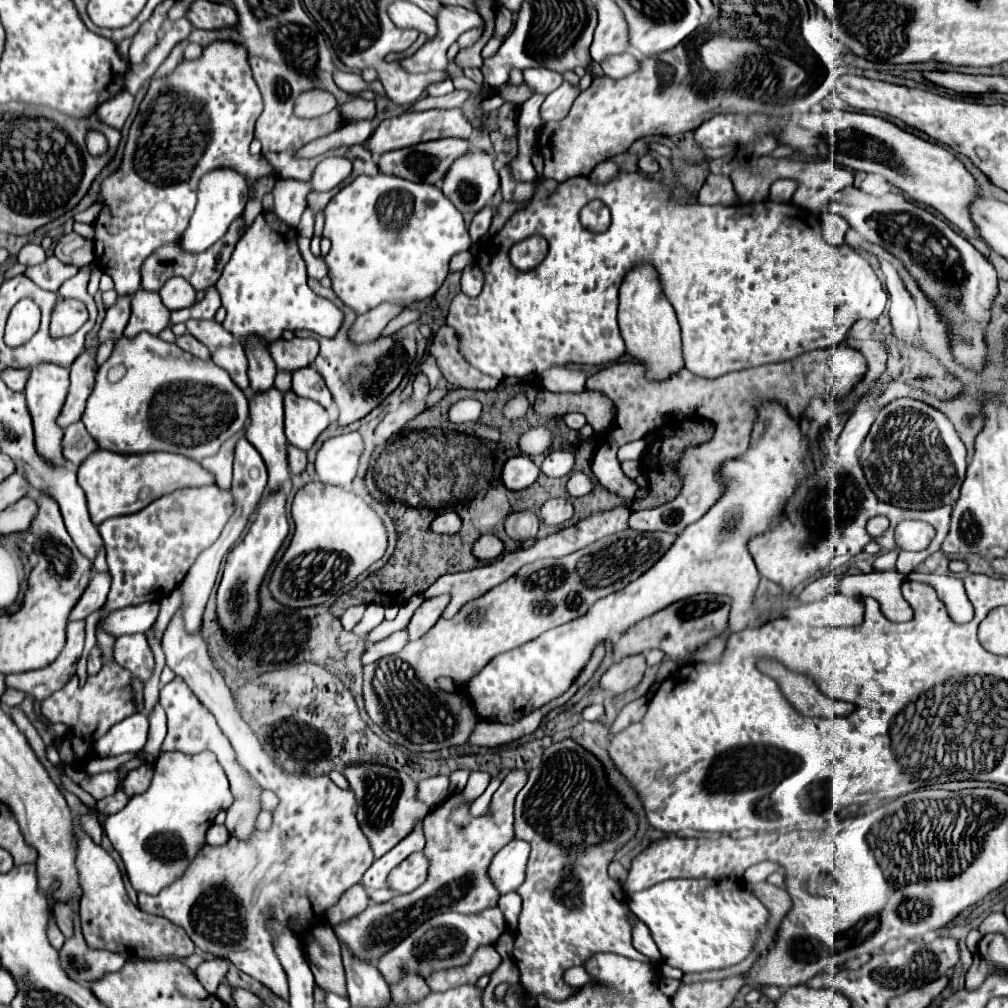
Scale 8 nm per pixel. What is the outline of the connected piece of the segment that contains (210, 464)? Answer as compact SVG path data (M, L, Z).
M237 433L237 437L231 437L229 441L225 441L225 445L219 449L217 455L213 457L207 457L201 461L203 469L207 469L209 473L213 473L215 477L215 485L219 485L221 489L229 491L231 489L231 463L233 463L233 449L235 449L235 443L237 439L243 435Z

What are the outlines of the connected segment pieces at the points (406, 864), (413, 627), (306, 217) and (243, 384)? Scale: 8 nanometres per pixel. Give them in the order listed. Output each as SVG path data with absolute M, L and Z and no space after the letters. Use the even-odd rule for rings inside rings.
M413 853L389 873L387 885L395 893L409 893L425 881L427 869L429 869L429 863L425 861L423 853Z
M435 597L435 599L425 599L421 603L421 607L413 613L409 625L407 625L407 633L409 633L409 641L417 641L421 635L425 635L441 617L441 609L445 609L445 601L449 601L449 597Z
M307 209L305 213L303 213L303 219L301 219L301 225L299 225L299 233L303 235L303 237L313 237L313 213Z
M235 341L233 345L227 347L217 347L211 353L211 361L217 363L219 367L223 367L231 379L245 391L249 387L249 377L247 377L247 357L243 351L243 345L239 341Z

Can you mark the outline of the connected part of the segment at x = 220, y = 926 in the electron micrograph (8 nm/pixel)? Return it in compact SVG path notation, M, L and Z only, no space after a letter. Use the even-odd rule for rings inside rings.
M183 607L175 611L163 633L163 651L167 655L167 667L175 671L215 715L239 763L263 789L271 789L281 803L273 811L273 827L269 831L257 831L257 837L249 843L231 837L227 845L221 847L205 845L179 881L163 889L157 897L139 893L139 909L177 923L199 949L229 959L237 969L261 981L279 997L289 999L287 975L273 953L273 939L265 923L269 919L279 919L305 943L313 925L325 921L329 905L335 905L345 889L361 881L363 873L373 863L373 851L355 817L355 795L349 789L339 789L327 775L297 777L281 773L281 769L273 765L273 759L261 749L249 725L241 721L229 687L207 655L201 629L197 629L197 633L185 629Z

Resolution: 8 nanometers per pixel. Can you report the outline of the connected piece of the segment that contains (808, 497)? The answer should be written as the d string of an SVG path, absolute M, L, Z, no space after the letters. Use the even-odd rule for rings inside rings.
M879 383L871 395L867 395L859 401L859 405L855 407L855 413L845 423L841 437L827 451L827 455L829 455L827 461L797 487L793 499L789 501L787 509L785 509L781 523L777 527L773 527L769 533L765 533L761 537L753 537L749 541L749 551L755 559L755 565L761 573L761 577L767 577L767 579L779 583L785 589L783 595L789 595L803 579L825 569L829 565L829 561L833 559L833 555L857 555L871 541L877 541L881 551L893 551L895 549L893 531L899 521L905 519L926 521L937 531L935 539L929 543L927 549L899 551L897 569L903 575L909 575L931 553L939 551L943 539L949 533L952 505L931 510L897 509L893 505L885 505L885 503L877 501L877 497L873 497L873 491L869 489L869 485L865 481L863 469L859 465L859 451L861 451L859 447L861 447L861 441L865 439L865 435L869 433L871 423L875 421L875 413L879 409L875 399L885 389L887 389L887 383ZM845 495L851 495L851 497L845 497ZM876 515L885 515L891 521L891 525L881 537L873 539L866 531L866 524L869 518ZM835 527L839 527L839 529L835 529Z

